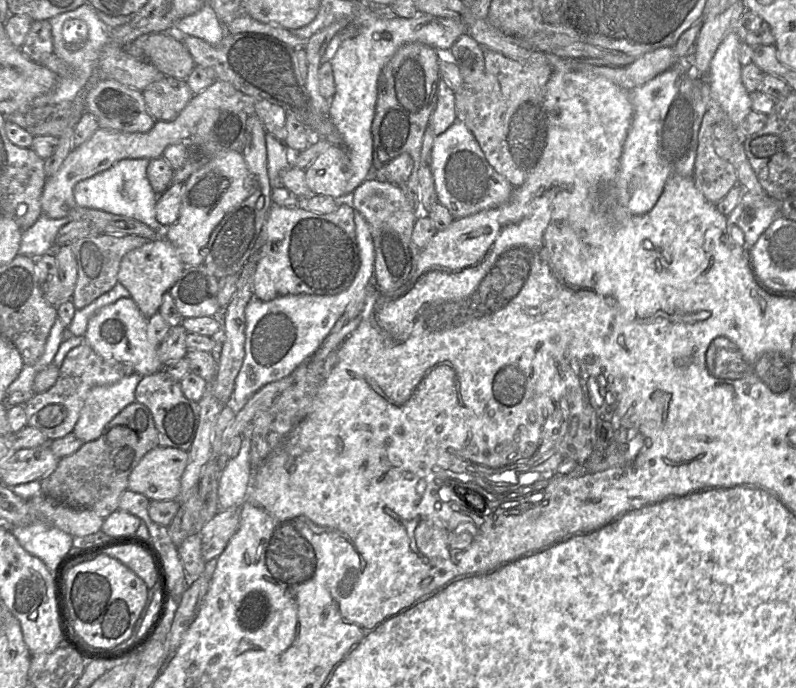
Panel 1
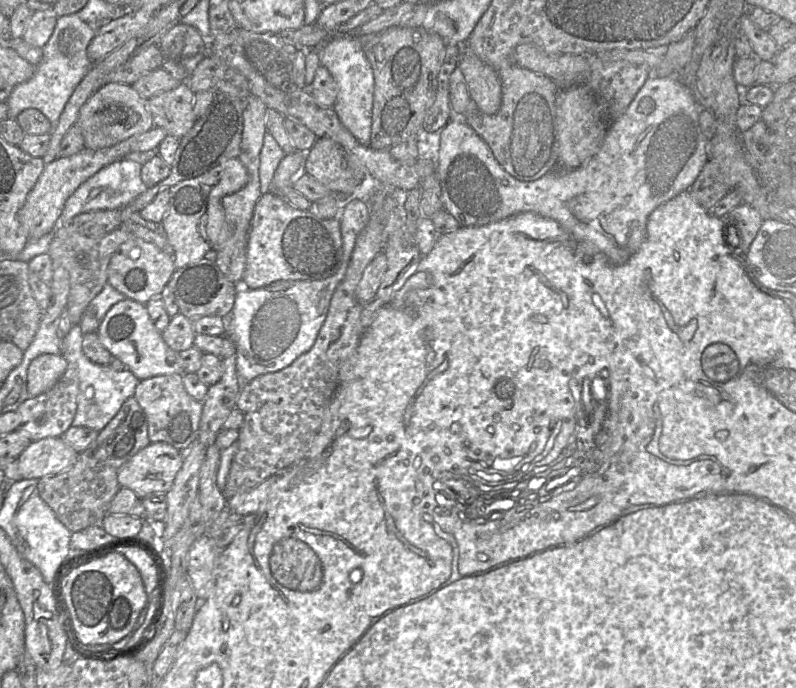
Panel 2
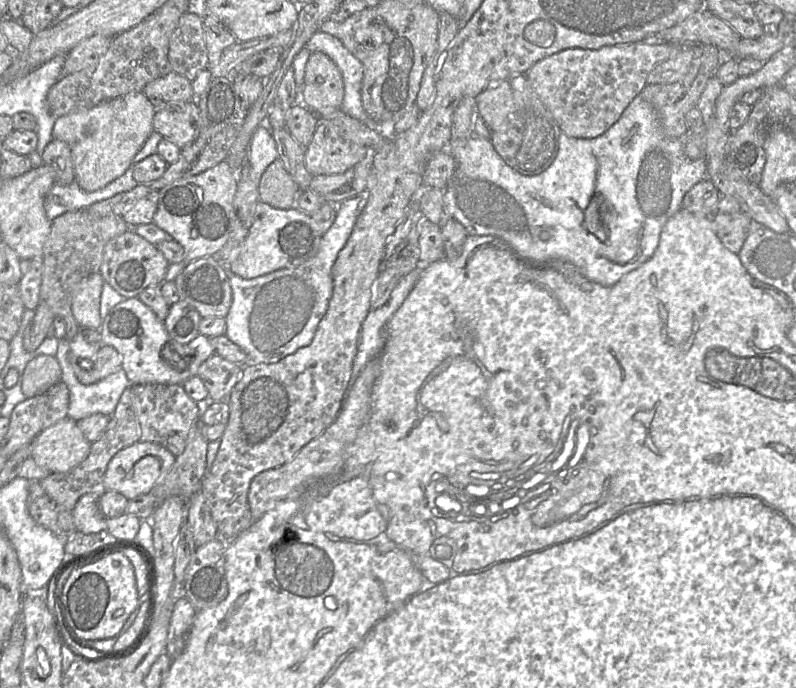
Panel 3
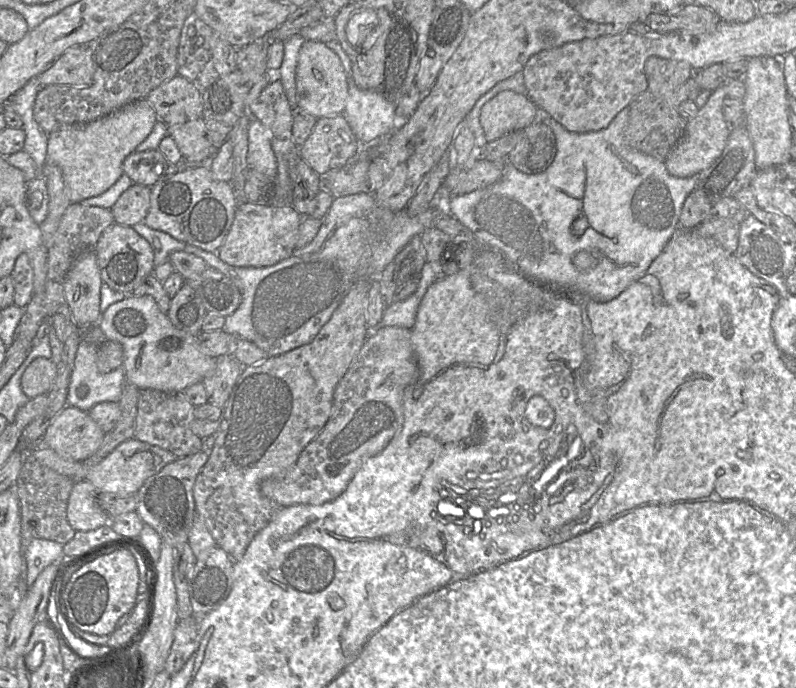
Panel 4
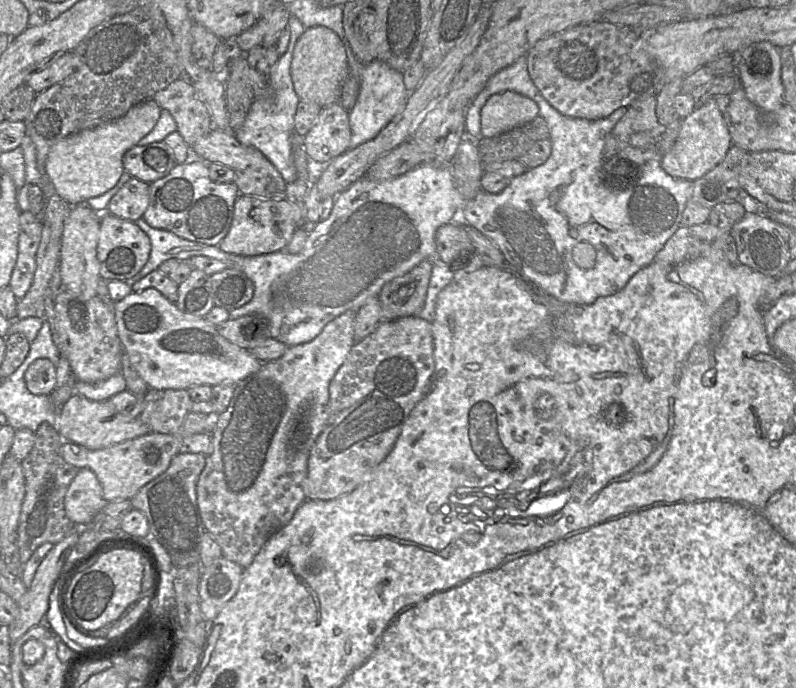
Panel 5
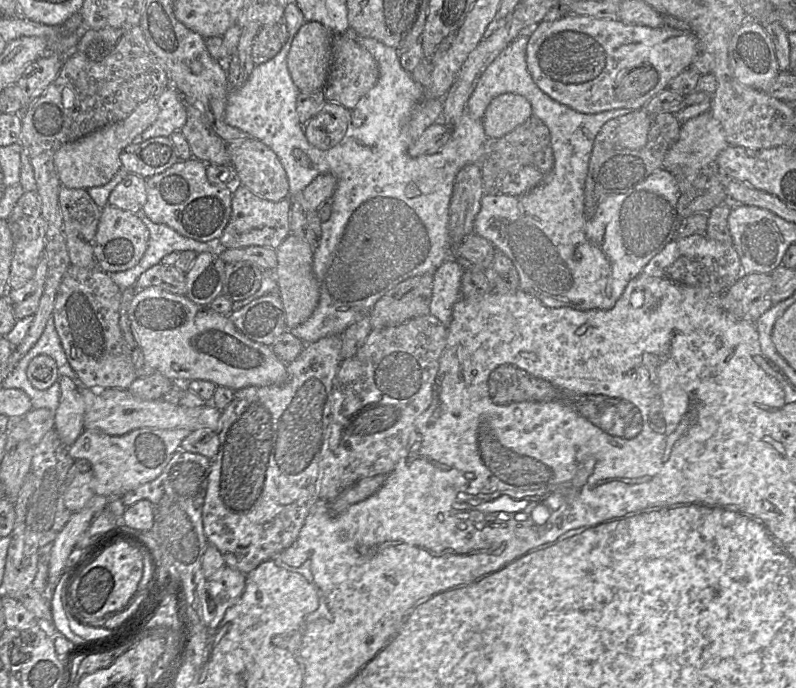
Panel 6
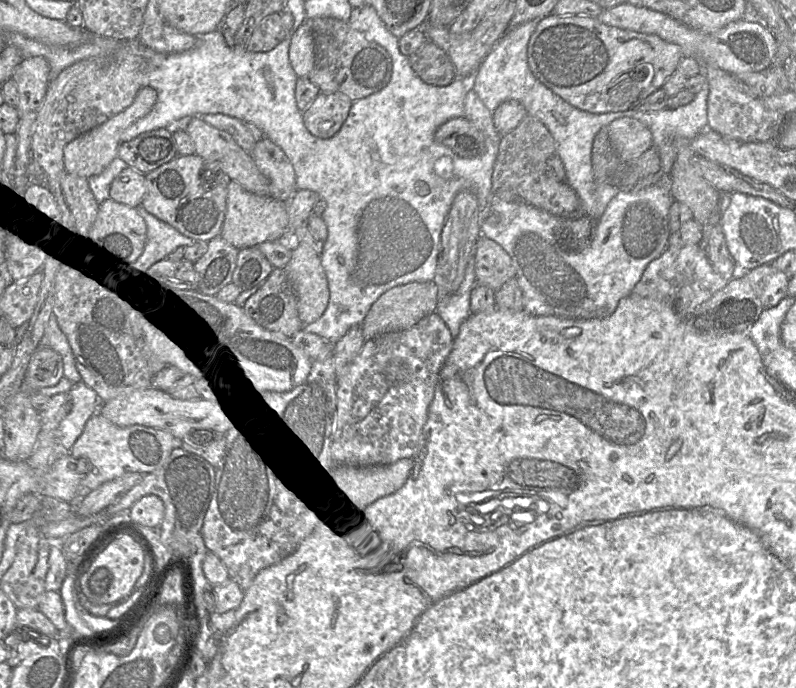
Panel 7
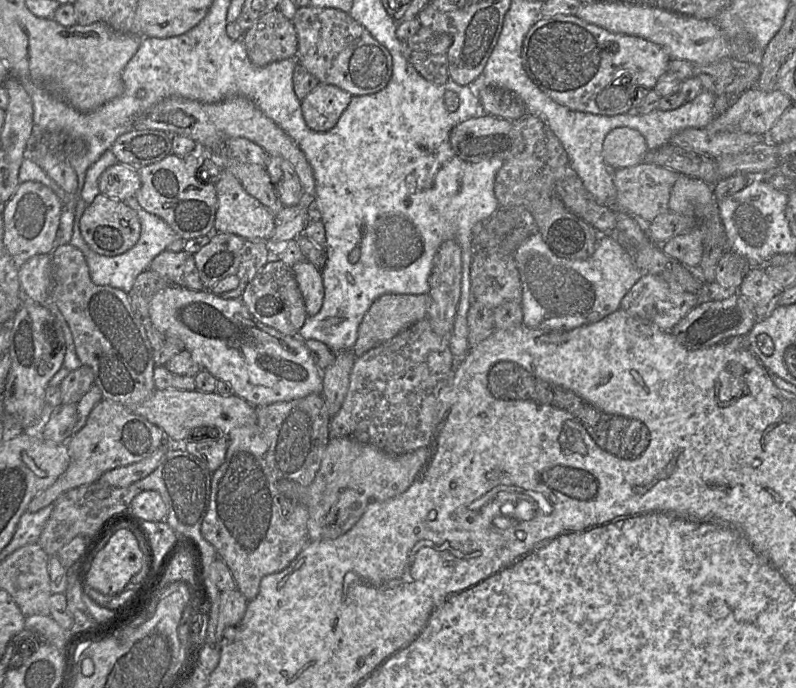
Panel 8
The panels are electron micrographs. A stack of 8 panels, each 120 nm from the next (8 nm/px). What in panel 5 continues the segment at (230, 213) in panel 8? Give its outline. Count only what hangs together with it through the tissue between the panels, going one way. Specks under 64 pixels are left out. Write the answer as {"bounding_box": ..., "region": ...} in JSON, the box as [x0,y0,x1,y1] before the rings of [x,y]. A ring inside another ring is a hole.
{"bounding_box":[218,194,304,257],"region":[[[239,194],[230,229],[218,246],[223,252],[246,257],[278,252],[286,248],[294,231],[302,224],[304,218],[300,209],[286,199],[270,200]]]}

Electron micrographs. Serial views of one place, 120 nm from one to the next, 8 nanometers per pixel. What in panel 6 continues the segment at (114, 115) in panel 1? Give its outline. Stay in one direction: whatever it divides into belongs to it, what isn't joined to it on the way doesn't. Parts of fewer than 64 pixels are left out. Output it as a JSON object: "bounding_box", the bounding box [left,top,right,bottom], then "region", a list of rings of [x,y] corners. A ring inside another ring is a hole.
{"bounding_box":[54,98,159,190],"region":[[[156,98],[139,104],[126,118],[64,144],[54,155],[54,165],[62,186],[88,190],[108,183],[121,168],[120,154],[135,137],[150,127],[159,114]]]}

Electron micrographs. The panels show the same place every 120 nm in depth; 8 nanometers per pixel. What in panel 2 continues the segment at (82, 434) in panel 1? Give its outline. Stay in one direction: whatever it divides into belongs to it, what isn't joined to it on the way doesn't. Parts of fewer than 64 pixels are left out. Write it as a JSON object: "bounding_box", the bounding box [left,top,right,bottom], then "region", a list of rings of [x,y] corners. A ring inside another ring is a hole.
{"bounding_box":[61,325,140,432],"region":[[[73,325],[61,340],[61,355],[68,363],[75,364],[79,377],[77,410],[72,426],[86,426],[99,432],[117,414],[125,400],[134,396],[140,380],[129,369],[117,371],[109,365],[92,362],[82,350],[83,336],[80,325]]]}

